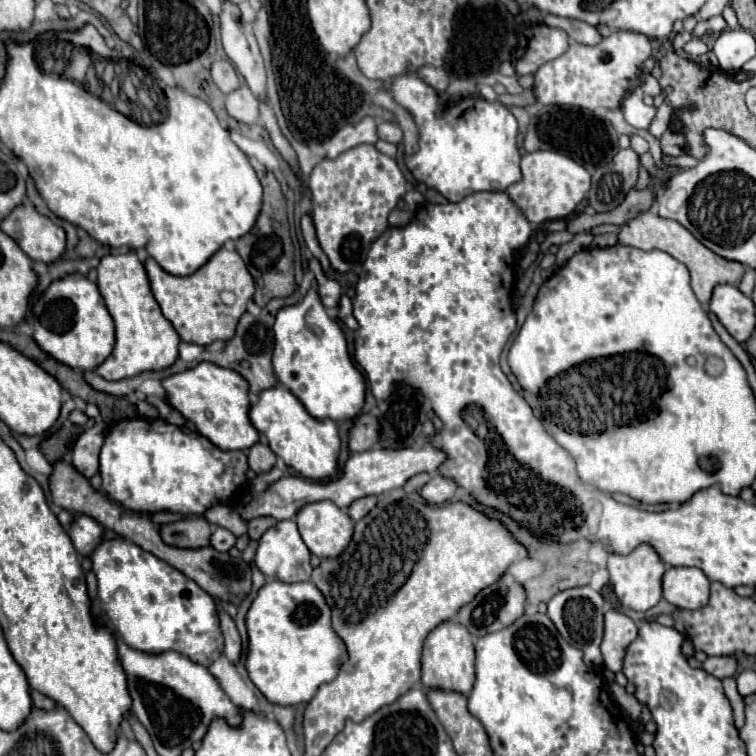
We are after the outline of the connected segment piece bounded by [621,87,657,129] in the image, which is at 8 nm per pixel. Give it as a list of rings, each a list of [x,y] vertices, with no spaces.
[[[637,87],[629,97],[623,99],[623,115],[625,119],[635,127],[635,129],[649,129],[651,121],[655,119],[657,107],[655,105],[645,105],[643,103],[643,91]]]

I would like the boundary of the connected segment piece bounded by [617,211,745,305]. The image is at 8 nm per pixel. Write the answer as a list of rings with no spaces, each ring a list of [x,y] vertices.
[[[645,211],[645,213],[637,215],[635,219],[627,221],[625,225],[621,225],[617,239],[621,245],[637,247],[641,251],[659,249],[659,251],[669,253],[677,261],[681,261],[691,273],[691,289],[693,289],[693,293],[701,305],[709,305],[711,293],[717,285],[737,285],[741,281],[743,271],[745,271],[745,267],[741,263],[731,263],[731,261],[715,255],[711,249],[703,247],[703,243],[699,243],[683,225],[679,225],[671,219],[663,219],[653,211]]]

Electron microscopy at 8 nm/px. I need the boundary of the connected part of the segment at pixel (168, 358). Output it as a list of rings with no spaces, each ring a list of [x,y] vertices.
[[[135,251],[121,255],[105,255],[97,265],[97,285],[101,297],[115,321],[115,347],[113,353],[95,369],[97,375],[109,381],[135,377],[143,371],[159,371],[177,359],[179,335],[175,327],[163,317],[159,303],[155,301],[143,263]]]

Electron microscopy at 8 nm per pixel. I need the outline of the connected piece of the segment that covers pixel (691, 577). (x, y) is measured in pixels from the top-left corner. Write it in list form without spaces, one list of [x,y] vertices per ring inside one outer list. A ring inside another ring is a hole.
[[[669,567],[663,575],[663,597],[679,609],[701,609],[709,601],[709,579],[697,567]]]

